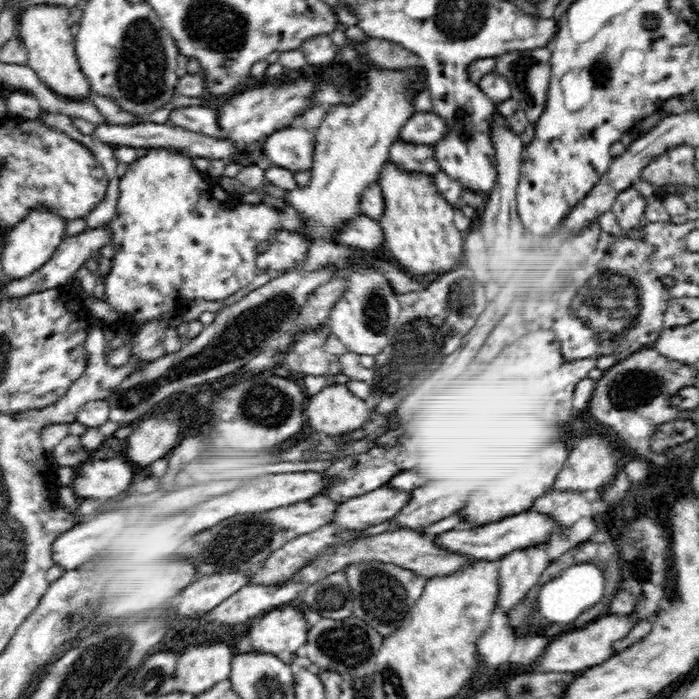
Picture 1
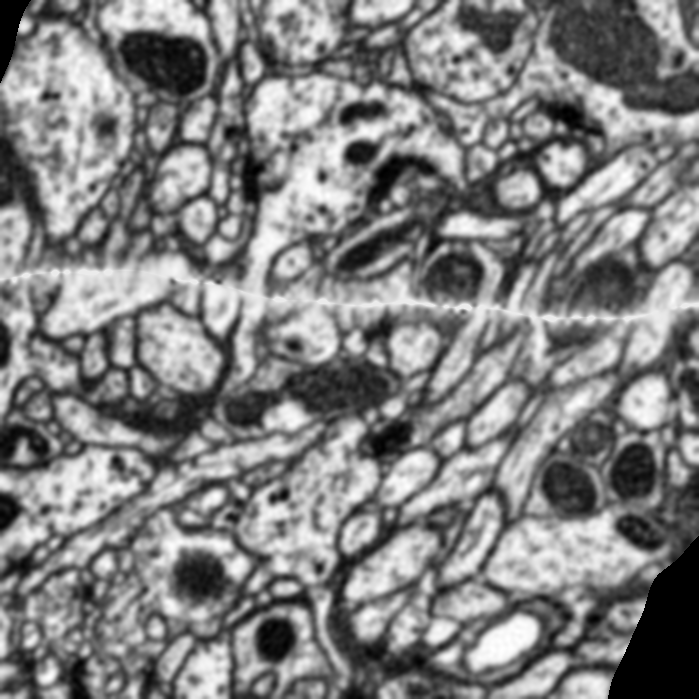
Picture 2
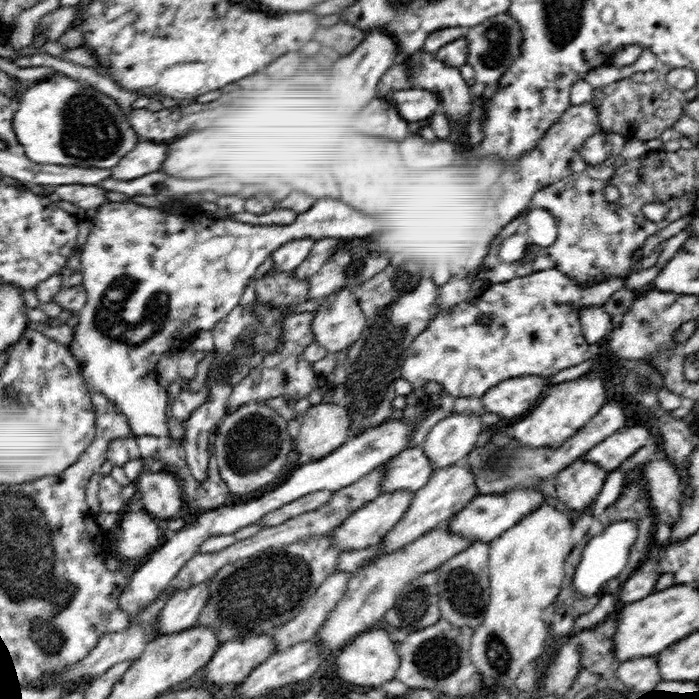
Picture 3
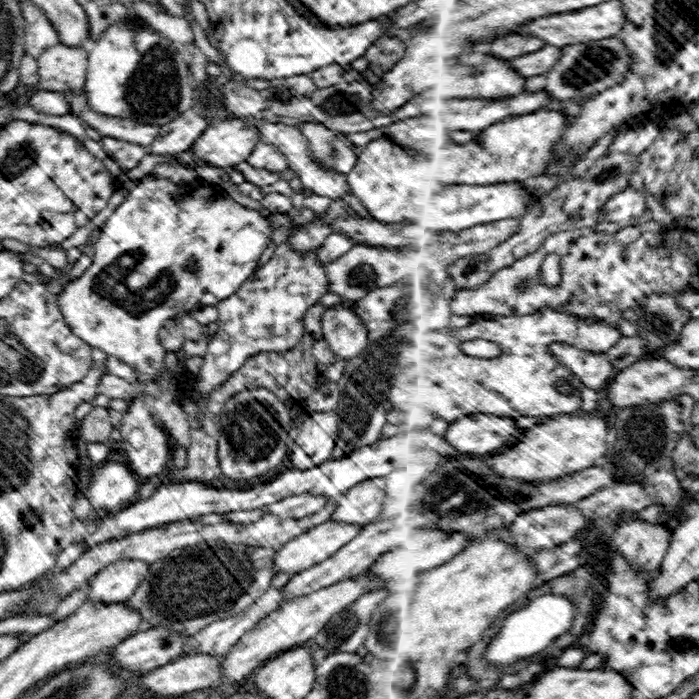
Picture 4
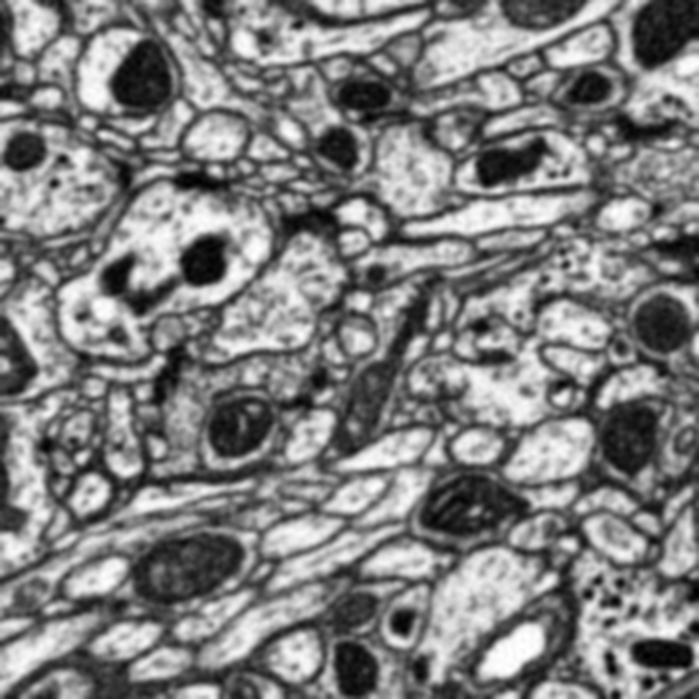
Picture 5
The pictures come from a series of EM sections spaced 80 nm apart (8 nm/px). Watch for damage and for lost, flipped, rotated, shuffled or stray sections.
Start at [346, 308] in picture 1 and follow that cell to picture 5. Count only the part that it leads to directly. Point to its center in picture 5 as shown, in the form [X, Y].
[357, 337]

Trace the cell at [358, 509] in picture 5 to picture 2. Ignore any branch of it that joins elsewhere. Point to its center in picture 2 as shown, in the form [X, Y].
[448, 440]

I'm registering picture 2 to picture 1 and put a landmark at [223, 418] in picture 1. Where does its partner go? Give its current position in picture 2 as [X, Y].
[473, 249]

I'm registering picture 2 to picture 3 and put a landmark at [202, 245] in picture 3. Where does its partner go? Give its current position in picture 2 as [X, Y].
[285, 186]

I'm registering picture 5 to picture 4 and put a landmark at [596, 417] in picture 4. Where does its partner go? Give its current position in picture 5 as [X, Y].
[583, 424]

